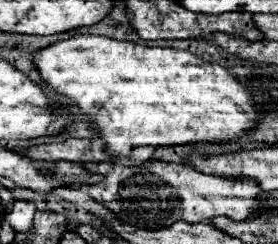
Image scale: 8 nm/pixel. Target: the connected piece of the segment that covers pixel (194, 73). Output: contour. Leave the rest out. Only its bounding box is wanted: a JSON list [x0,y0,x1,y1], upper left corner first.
[33,34,257,156]

